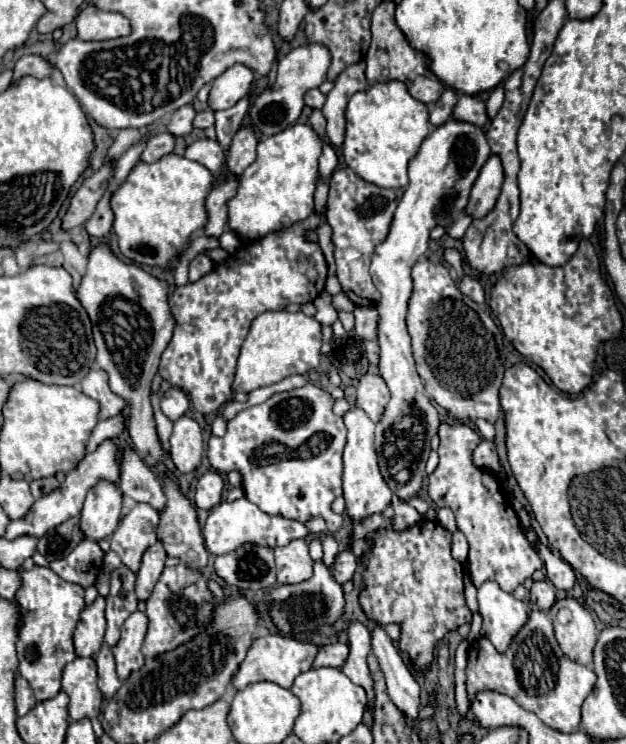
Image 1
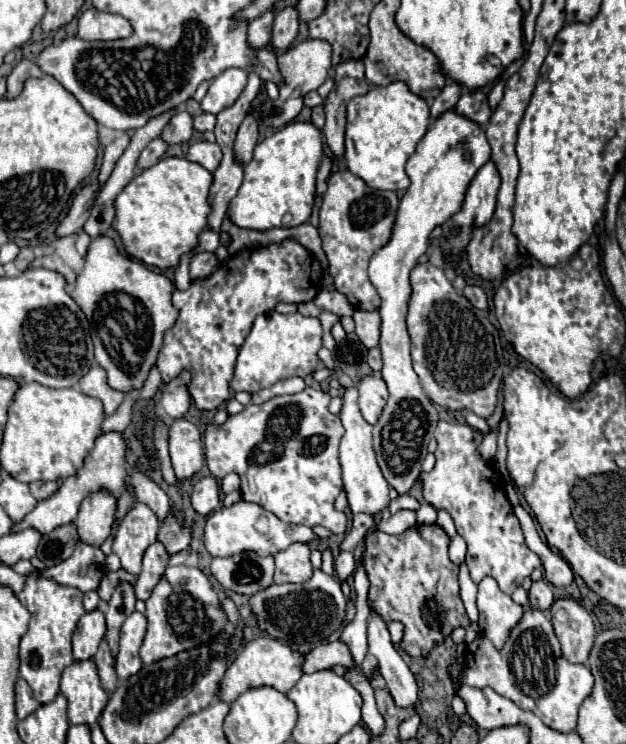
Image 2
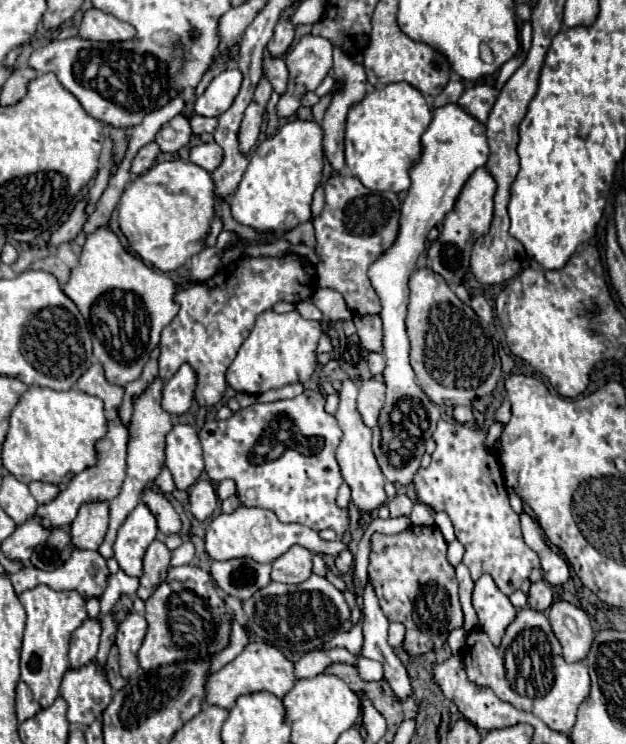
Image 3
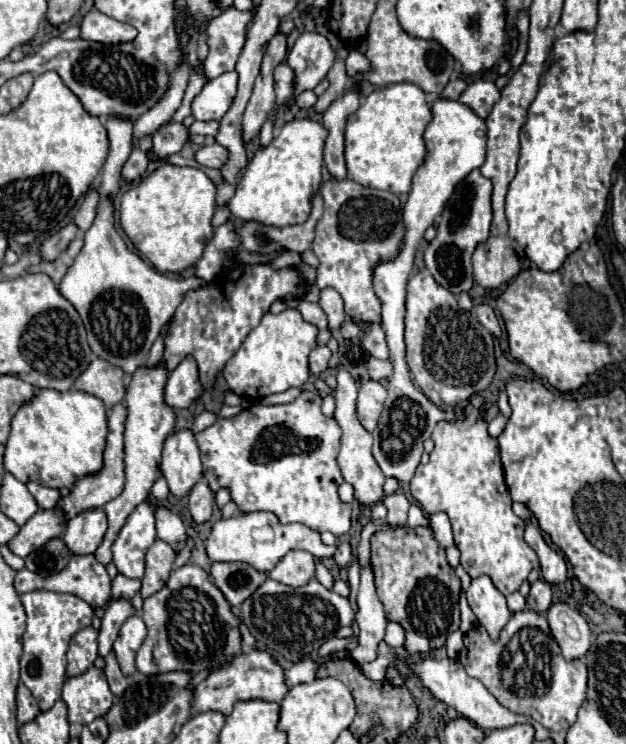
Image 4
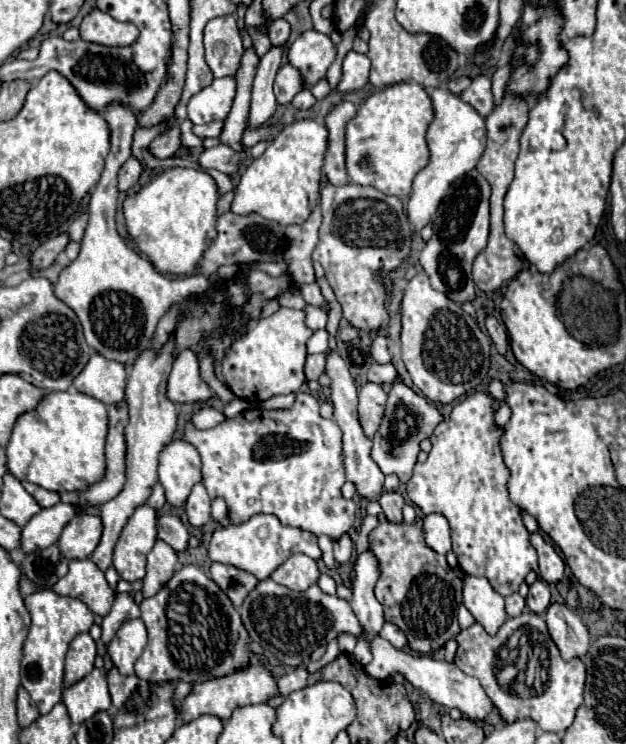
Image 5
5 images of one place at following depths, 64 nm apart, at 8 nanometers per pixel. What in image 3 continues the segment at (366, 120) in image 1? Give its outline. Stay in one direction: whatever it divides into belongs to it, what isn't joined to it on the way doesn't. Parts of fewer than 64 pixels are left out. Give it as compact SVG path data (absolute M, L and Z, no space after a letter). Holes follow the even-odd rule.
M408 82L388 84L382 90L372 90L364 96L362 102L352 106L346 119L344 134L345 164L348 173L356 176L366 188L372 190L390 190L390 192L406 192L410 188L410 168L418 162L422 154L420 136L428 128L428 104L420 90L412 88Z

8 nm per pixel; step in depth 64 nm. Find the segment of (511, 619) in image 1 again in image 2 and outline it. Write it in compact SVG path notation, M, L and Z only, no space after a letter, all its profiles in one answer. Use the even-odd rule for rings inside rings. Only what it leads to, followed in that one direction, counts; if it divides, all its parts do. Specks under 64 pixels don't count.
M486 576L478 584L478 598L476 606L480 612L480 630L486 638L492 640L496 648L502 648L510 630L520 622L524 610L516 604L508 594L504 594L496 580Z

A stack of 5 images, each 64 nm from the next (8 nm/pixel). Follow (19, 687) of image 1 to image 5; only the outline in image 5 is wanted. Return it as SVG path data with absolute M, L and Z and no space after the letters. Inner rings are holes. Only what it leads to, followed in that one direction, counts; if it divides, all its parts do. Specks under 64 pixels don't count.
M18 688L18 724L22 728L26 728L28 724L36 722L40 716L36 704L32 702L32 698L28 696L28 692L24 688Z

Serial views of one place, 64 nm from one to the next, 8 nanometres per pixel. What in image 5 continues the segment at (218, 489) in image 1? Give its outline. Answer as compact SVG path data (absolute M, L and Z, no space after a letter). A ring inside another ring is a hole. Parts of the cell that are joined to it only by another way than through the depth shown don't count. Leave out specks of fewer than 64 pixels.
M202 482L192 488L192 494L186 500L186 516L194 528L200 528L210 522L210 496Z

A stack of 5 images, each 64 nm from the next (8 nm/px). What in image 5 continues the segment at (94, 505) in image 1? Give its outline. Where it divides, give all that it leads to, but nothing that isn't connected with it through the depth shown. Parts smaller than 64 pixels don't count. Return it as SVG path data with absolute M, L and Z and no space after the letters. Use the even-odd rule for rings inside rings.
M76 516L58 538L60 554L66 560L84 560L88 558L102 536L100 516Z

